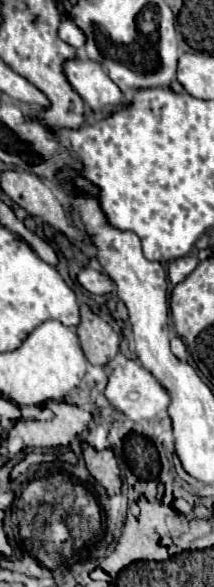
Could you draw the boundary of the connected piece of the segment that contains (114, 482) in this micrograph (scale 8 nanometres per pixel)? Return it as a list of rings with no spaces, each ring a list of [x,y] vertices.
[[[83,445],[83,457],[85,465],[89,469],[89,475],[107,489],[107,495],[117,495],[121,491],[121,477],[119,477],[119,467],[115,461],[115,455],[111,449],[105,451],[95,451],[89,445]]]

